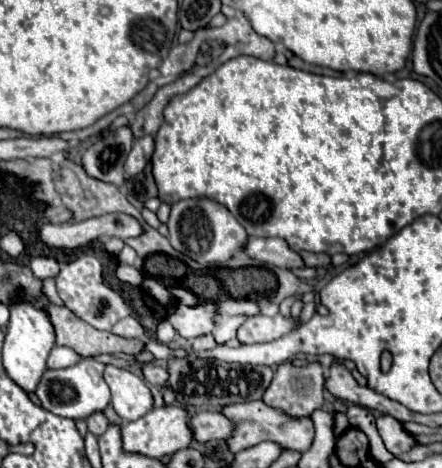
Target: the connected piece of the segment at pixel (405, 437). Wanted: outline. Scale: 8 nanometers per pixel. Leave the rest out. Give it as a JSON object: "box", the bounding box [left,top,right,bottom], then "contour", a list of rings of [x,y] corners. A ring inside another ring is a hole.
{"box":[375,415,417,451],"contour":[[[379,415],[375,419],[375,423],[377,423],[377,431],[379,431],[387,451],[409,451],[411,447],[417,445],[415,437],[409,431],[405,431],[401,421],[397,421],[395,417]]]}

